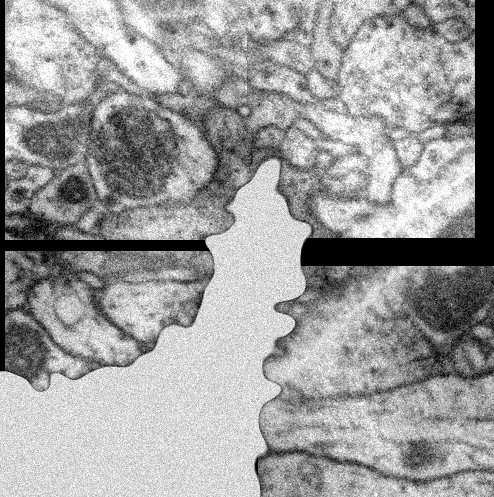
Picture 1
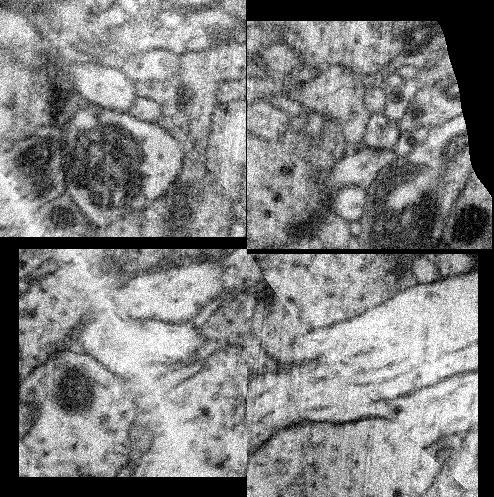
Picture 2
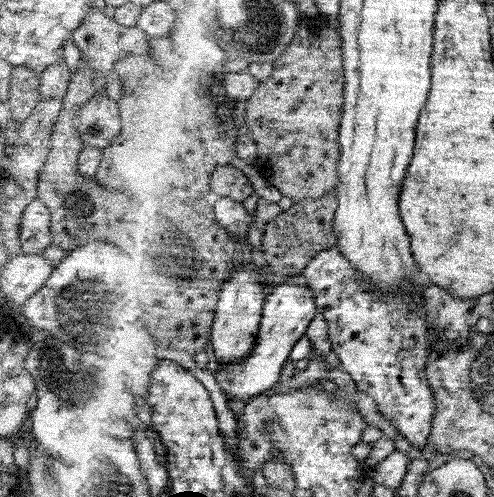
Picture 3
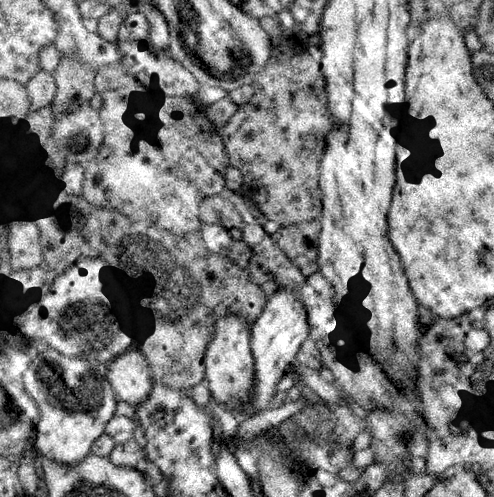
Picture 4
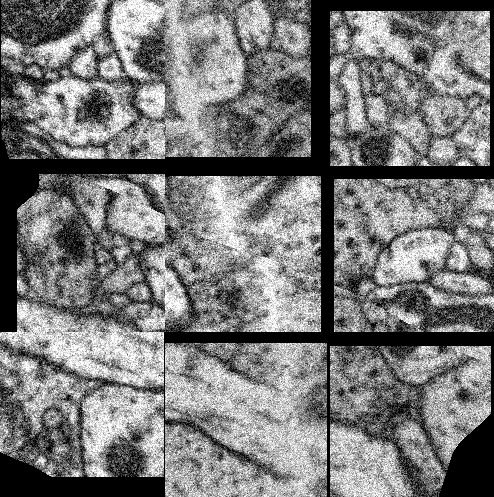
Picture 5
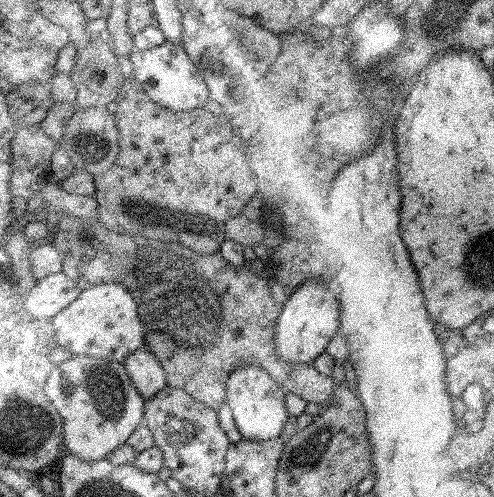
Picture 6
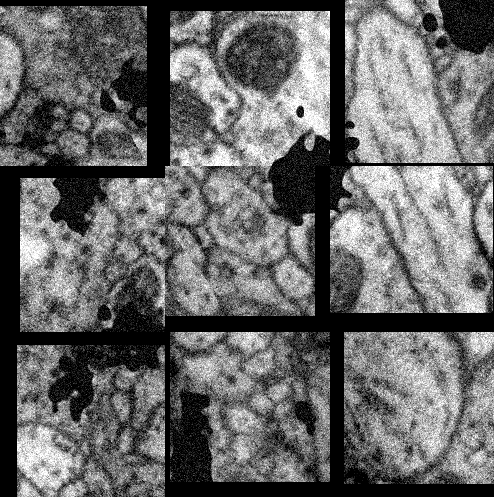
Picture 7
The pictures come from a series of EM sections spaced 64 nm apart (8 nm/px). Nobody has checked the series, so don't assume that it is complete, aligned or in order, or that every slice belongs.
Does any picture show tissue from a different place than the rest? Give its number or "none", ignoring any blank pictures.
none

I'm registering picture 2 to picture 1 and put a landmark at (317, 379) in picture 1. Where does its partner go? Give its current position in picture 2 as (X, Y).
(306, 347)

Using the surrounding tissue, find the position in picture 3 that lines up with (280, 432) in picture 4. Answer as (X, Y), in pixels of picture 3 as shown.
(283, 408)

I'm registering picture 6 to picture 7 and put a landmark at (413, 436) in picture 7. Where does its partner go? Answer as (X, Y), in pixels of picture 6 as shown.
(449, 106)

